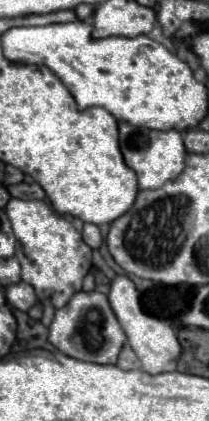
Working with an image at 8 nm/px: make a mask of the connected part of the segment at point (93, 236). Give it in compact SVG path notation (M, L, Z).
M85 223L85 229L83 229L83 241L91 247L91 249L99 249L101 245L101 233L99 233L99 227L93 225L93 223Z

